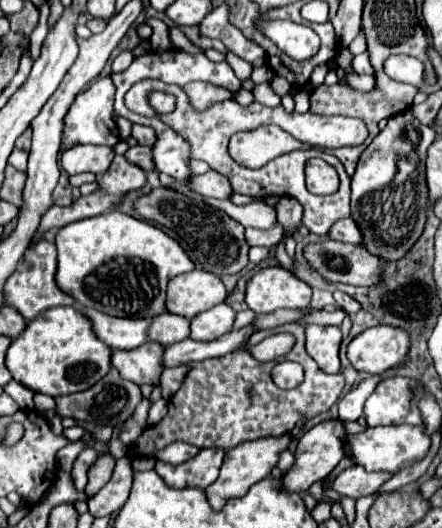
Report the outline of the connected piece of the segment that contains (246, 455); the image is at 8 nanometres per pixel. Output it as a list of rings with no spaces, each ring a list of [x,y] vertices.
[[[281,435],[281,437],[269,437],[269,439],[257,439],[257,441],[249,441],[249,443],[241,443],[237,447],[233,447],[229,453],[225,453],[225,461],[221,467],[221,473],[217,477],[215,483],[211,483],[205,491],[207,491],[207,499],[211,503],[211,507],[215,511],[221,511],[221,507],[225,505],[225,501],[229,497],[243,497],[249,487],[261,479],[265,479],[273,467],[277,467],[279,455],[289,449],[293,437],[291,435]]]

